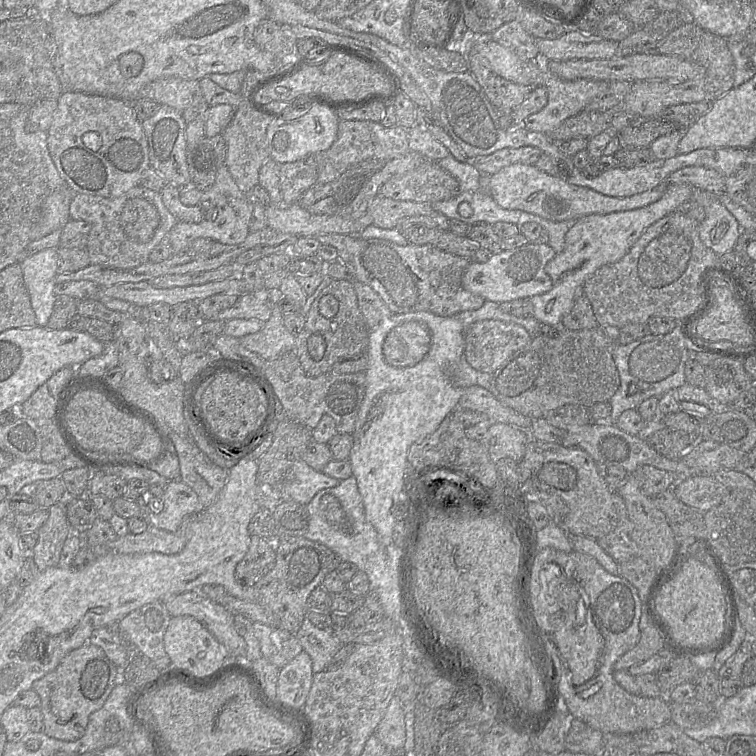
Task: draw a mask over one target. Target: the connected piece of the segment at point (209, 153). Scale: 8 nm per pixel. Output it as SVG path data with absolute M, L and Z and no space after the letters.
M223 134L204 137L198 144L187 146L187 164L191 187L208 190L215 183L218 169L225 165L227 144Z

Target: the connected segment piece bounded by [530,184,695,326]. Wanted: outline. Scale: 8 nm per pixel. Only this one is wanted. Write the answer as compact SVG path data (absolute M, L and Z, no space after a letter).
M688 184L669 185L665 187L661 199L648 206L604 215L591 214L578 219L565 236L564 250L557 253L545 267L553 282L552 289L530 298L533 305L532 316L540 323L562 325L562 318L571 311L589 276L600 267L623 258L648 227L690 201L694 191Z

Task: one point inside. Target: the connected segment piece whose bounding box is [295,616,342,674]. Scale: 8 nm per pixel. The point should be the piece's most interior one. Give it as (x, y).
(321, 645)

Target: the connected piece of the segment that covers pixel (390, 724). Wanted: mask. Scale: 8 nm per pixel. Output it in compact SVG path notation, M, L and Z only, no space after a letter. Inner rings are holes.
M394 695L374 731L377 738L391 752L404 747L406 740L405 714L406 708L398 696Z

